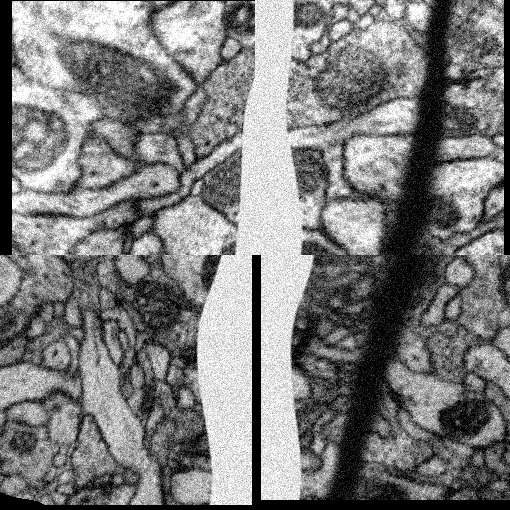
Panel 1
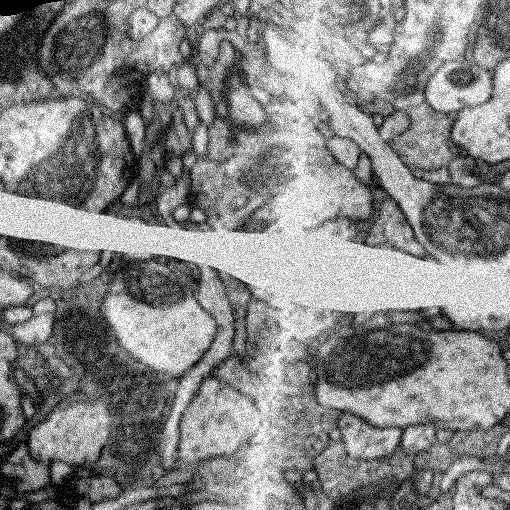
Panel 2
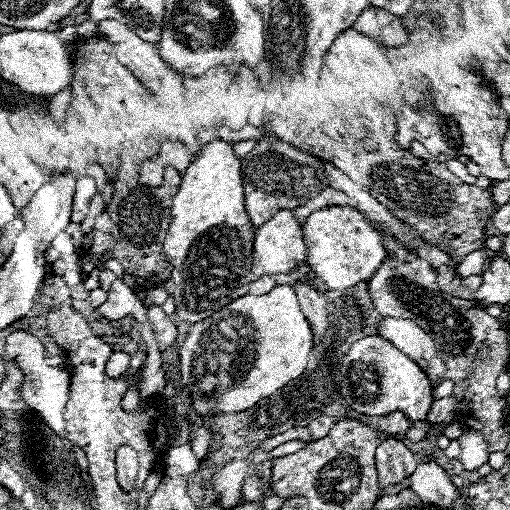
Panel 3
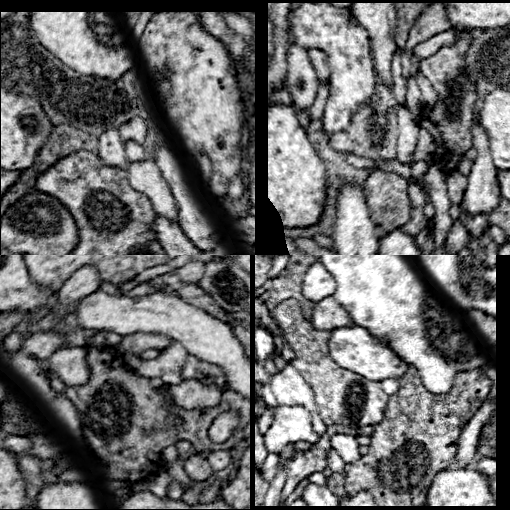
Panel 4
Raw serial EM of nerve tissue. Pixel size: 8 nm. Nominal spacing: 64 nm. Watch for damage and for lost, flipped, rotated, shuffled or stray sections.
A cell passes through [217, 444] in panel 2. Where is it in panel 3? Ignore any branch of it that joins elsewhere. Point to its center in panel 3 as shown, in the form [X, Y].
[344, 247]

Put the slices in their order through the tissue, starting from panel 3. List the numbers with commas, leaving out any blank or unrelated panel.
3, 1, 4, 2

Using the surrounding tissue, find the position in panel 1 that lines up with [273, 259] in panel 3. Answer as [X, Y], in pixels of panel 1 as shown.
[368, 233]

